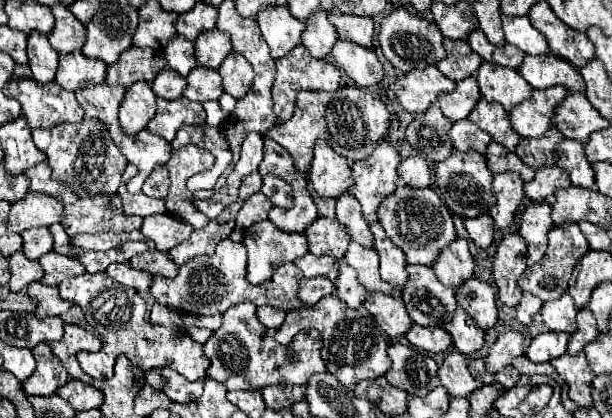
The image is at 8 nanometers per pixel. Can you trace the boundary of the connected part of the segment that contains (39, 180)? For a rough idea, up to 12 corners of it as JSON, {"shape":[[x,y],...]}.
{"shape":[[46,162],[26,170],[32,192],[64,204],[78,200],[68,186],[50,178]]}

